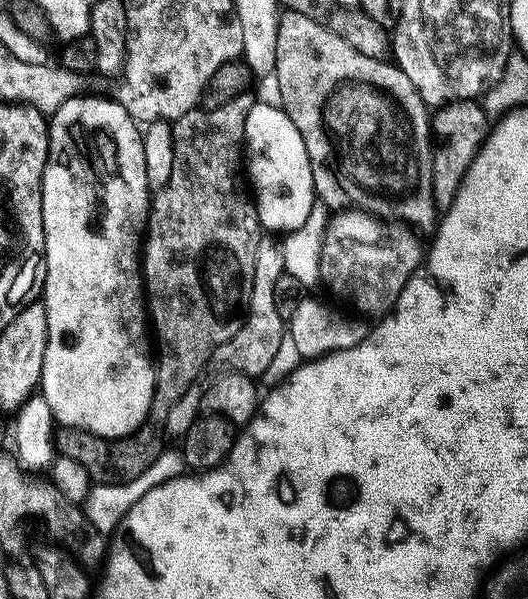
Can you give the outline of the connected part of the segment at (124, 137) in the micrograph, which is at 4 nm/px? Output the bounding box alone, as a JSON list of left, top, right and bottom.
[40,94,155,440]

